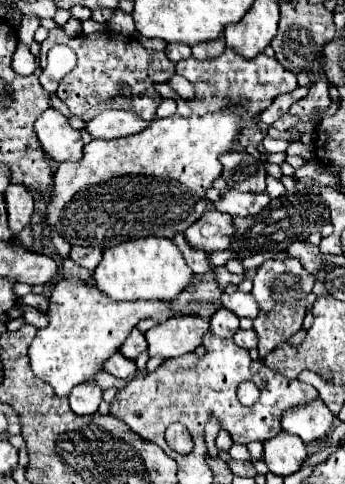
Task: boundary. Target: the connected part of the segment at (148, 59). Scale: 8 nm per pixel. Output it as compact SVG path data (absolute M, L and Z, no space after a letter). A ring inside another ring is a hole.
M61 28L49 30L49 36L41 44L41 64L45 64L47 50L55 44L67 44L77 54L77 66L61 78L57 96L67 104L73 116L89 120L101 110L129 110L143 120L153 120L161 96L155 92L155 82L167 82L175 74L175 64L169 62L165 52L143 48L133 36L101 32L97 36L69 38Z

